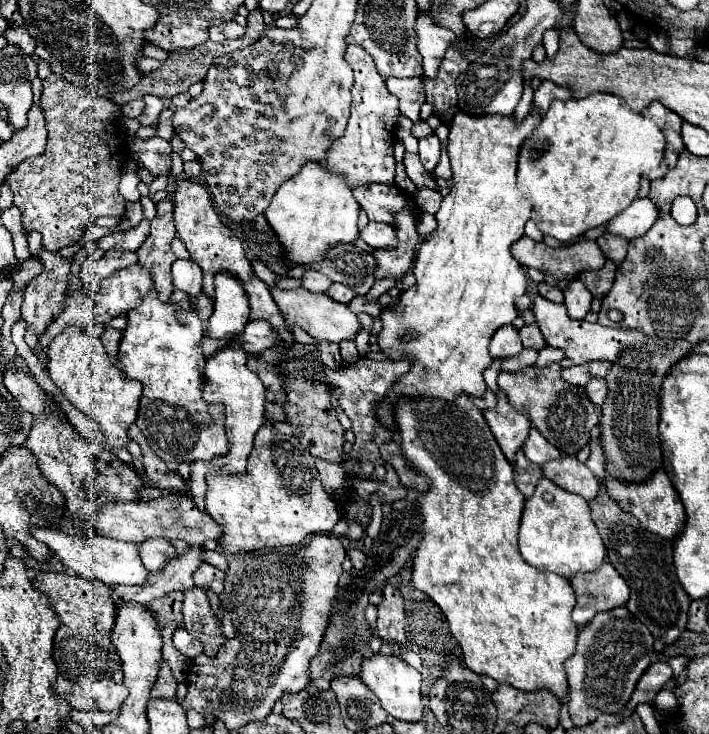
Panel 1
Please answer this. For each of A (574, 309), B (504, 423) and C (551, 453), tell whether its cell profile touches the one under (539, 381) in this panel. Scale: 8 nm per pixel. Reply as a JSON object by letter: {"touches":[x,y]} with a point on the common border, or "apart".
{"A":"apart","B":{"touches":[514,408]},"C":{"touches":[547,439]}}

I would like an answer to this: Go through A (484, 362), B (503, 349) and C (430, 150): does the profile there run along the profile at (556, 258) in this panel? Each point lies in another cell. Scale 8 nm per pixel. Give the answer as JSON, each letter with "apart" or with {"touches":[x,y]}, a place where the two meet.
{"A":{"touches":[512,254]},"B":"apart","C":"apart"}

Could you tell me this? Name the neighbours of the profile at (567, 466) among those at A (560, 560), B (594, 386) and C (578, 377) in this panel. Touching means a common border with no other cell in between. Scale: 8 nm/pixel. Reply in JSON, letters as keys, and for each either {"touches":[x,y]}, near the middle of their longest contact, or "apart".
{"A":{"touches":[564,489]},"B":"apart","C":"apart"}

